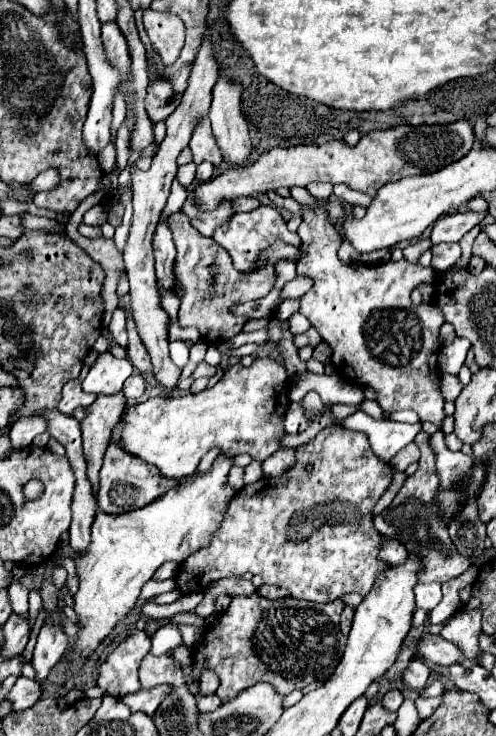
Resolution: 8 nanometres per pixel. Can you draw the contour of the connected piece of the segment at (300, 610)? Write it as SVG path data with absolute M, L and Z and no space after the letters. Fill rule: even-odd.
M257 594L233 596L229 608L221 612L219 624L207 628L203 642L195 646L193 674L199 678L203 668L215 670L221 680L217 688L221 702L233 700L245 688L259 682L273 684L279 694L303 690L315 680L325 682L337 668L343 656L341 652L345 650L343 634L339 630L343 608L345 602L341 598L317 604L295 598L265 600Z

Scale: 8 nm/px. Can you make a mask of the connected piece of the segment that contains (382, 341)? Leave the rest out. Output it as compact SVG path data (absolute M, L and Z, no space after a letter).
M303 206L303 222L297 230L305 244L305 256L297 262L297 274L311 276L313 288L301 298L299 312L309 318L309 322L319 330L321 338L331 346L333 356L331 362L341 376L351 378L357 384L371 386L377 390L377 402L387 412L393 414L397 410L415 410L421 422L429 420L441 428L445 412L443 412L443 396L439 390L439 370L437 370L437 356L441 344L437 342L439 328L443 324L443 314L435 304L421 304L413 306L409 300L411 290L419 282L433 282L435 270L425 268L419 264L409 264L405 258L395 262L389 260L379 266L345 266L339 256L341 236L333 226L327 222L327 212L321 206L307 208Z

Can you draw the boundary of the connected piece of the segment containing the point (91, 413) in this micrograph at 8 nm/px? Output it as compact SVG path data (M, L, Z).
M123 394L97 396L97 400L87 408L87 416L81 422L83 432L83 454L87 460L87 476L93 484L93 496L97 496L97 480L103 464L103 454L109 446L109 436L113 436L113 424L125 412Z

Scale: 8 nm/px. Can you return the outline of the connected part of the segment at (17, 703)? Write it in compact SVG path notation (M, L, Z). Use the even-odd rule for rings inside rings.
M19 676L11 692L5 696L7 700L13 702L13 710L27 710L31 708L39 698L43 696L43 688L25 676Z

